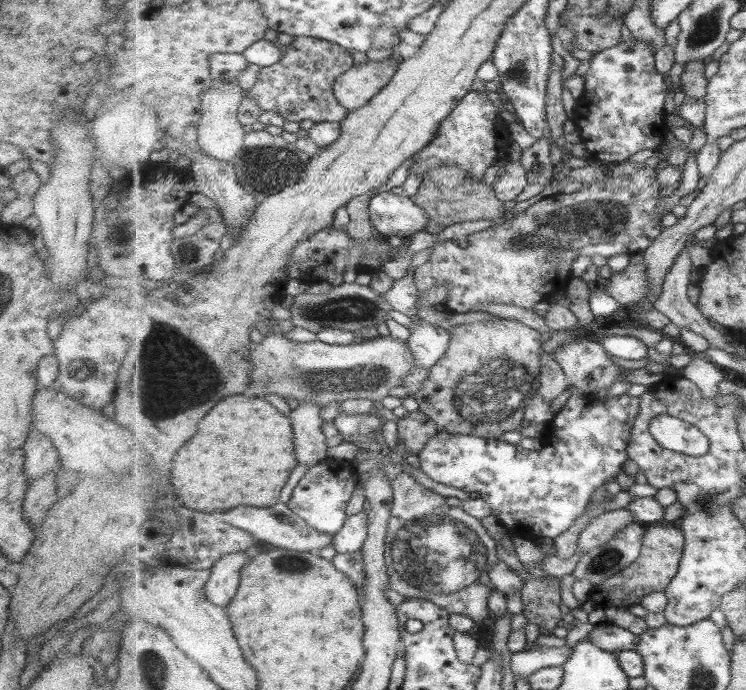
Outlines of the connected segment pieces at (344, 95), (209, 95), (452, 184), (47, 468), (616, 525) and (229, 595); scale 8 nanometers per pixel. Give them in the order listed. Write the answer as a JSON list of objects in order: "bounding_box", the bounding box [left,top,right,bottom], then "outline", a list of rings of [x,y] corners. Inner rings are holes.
[{"bounding_box":[335,57,403,112],"outline":[[[400,57],[397,60],[385,58],[382,61],[367,59],[364,63],[354,65],[335,83],[335,97],[349,112],[367,106],[392,82],[403,60]]]},{"bounding_box":[199,82,246,164],"outline":[[[216,82],[202,96],[202,122],[199,126],[199,144],[203,152],[217,161],[232,164],[242,152],[245,142],[245,128],[239,122],[239,106],[246,96],[237,82]]]},{"bounding_box":[413,167,508,235],"outline":[[[461,167],[433,169],[421,181],[419,192],[413,200],[428,214],[429,224],[425,227],[425,232],[431,235],[438,235],[447,226],[461,222],[475,222],[475,220],[493,220],[498,224],[505,222],[508,209],[494,191],[494,187],[475,182]]]},{"bounding_box":[22,429,59,484],"outline":[[[31,429],[22,444],[23,464],[22,474],[29,484],[36,478],[49,474],[59,465],[56,448],[49,438],[38,430]]]},{"bounding_box":[578,509,637,557],"outline":[[[631,509],[603,512],[593,518],[581,533],[578,542],[580,556],[582,557],[587,551],[603,549],[603,546],[613,540],[620,530],[627,528],[632,522],[637,522],[637,520]]]},{"bounding_box":[206,553,253,608],"outline":[[[231,553],[222,556],[213,566],[206,585],[207,598],[215,606],[228,608],[239,593],[243,568],[253,557],[249,553]]]}]

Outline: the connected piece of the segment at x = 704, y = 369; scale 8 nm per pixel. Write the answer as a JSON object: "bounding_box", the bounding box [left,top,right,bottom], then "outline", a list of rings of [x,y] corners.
{"bounding_box":[683,355,725,400],"outline":[[[692,355],[692,360],[683,368],[685,378],[691,379],[702,392],[711,400],[718,400],[719,382],[725,378],[725,370],[717,367],[710,359],[704,355]]]}

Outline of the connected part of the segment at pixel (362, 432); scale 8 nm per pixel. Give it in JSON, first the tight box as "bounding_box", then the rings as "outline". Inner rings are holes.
{"bounding_box":[333,414,383,442],"outline":[[[354,414],[341,415],[333,420],[334,426],[340,431],[345,442],[353,442],[357,436],[374,439],[375,432],[383,428],[383,419],[375,415]]]}

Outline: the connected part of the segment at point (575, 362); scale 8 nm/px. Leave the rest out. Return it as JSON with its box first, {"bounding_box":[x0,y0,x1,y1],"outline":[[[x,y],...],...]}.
{"bounding_box":[553,338,665,395],"outline":[[[577,338],[557,348],[553,357],[563,367],[572,387],[577,387],[581,392],[592,395],[601,388],[609,389],[617,379],[627,379],[633,384],[643,384],[645,387],[665,380],[665,374],[649,374],[645,368],[621,372],[619,366],[616,366],[609,358],[606,348],[597,341]]]}

